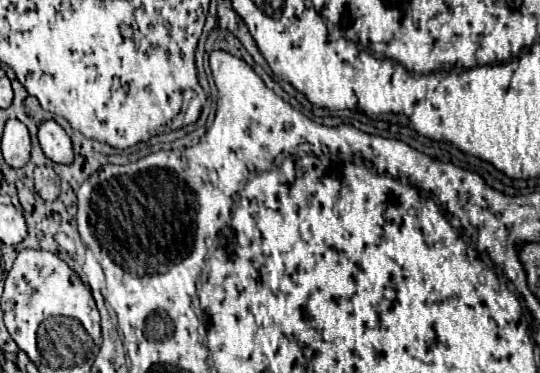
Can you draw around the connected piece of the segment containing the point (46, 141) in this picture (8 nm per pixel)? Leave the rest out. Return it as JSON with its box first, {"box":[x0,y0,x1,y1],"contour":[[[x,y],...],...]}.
{"box":[38,121,72,163],"contour":[[[44,121],[38,129],[38,141],[48,159],[54,163],[72,163],[72,143],[56,121]]]}

